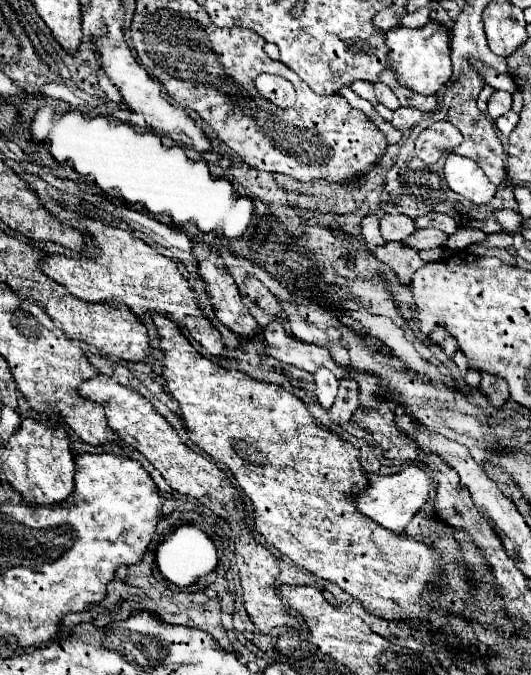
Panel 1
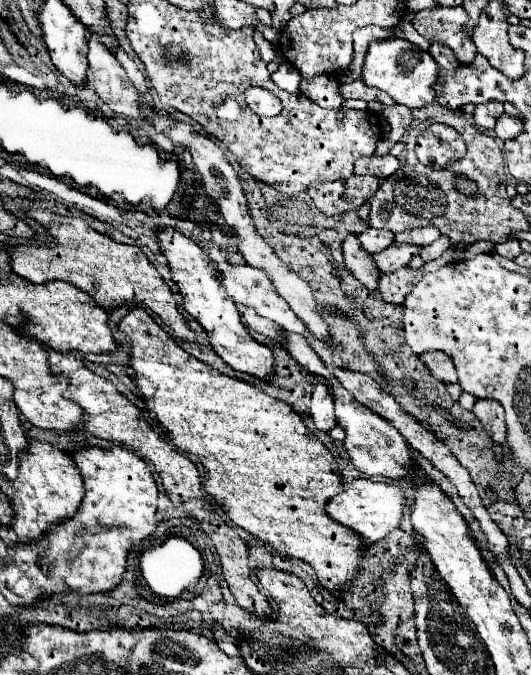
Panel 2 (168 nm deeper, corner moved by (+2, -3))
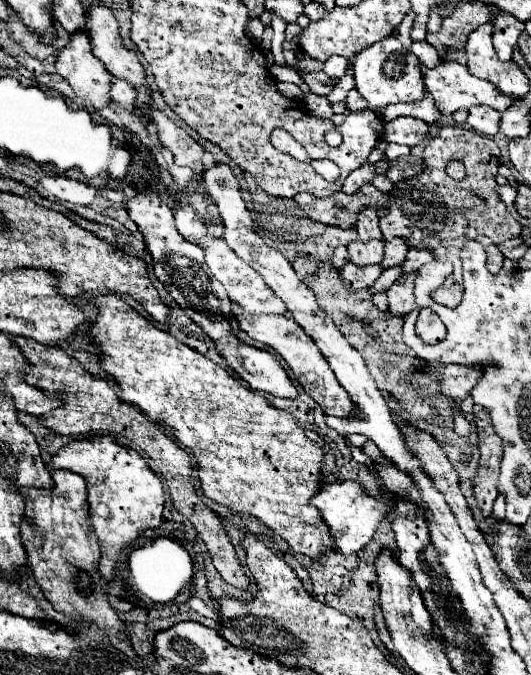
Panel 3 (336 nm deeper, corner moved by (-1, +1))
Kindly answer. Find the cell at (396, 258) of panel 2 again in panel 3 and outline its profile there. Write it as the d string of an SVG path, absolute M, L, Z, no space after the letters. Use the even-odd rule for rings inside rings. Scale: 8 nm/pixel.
M347 263L345 269L341 269L341 277L349 289L363 289L371 287L383 271L385 269L381 269L381 265L365 265L365 269L357 269L357 265Z

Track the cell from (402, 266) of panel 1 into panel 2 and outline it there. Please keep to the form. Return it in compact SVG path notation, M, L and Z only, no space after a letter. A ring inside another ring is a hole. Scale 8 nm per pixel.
M402 267L398 269L398 273L380 277L380 295L386 303L392 305L402 305L406 295L412 291L412 287L422 279L422 271L420 269L410 269L410 267Z

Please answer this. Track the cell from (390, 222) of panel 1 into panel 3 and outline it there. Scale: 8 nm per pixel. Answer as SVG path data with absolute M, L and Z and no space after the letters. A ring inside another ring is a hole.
M375 239L375 241L351 241L347 245L351 263L355 265L373 265L381 261L381 253L385 249L385 239Z

